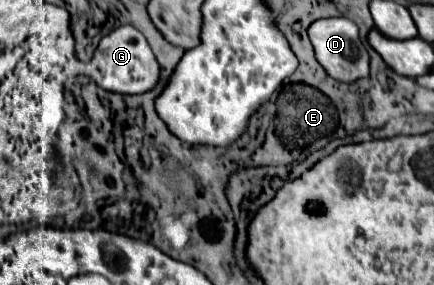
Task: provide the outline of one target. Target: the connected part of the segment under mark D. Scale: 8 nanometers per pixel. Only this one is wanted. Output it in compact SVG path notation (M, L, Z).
M319 18L309 30L309 40L315 48L315 56L325 72L339 82L357 82L360 78L369 76L369 54L365 46L359 42L357 26L347 18Z

